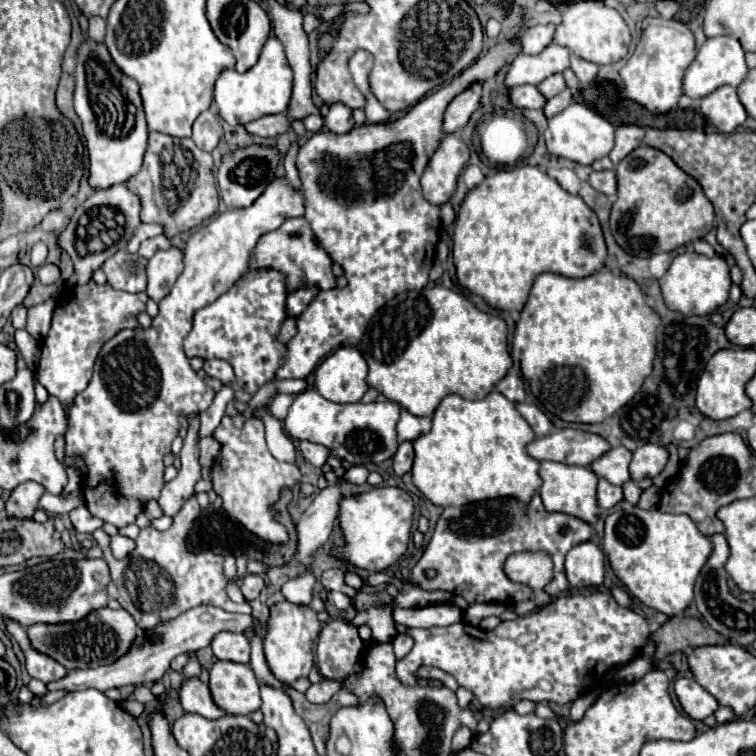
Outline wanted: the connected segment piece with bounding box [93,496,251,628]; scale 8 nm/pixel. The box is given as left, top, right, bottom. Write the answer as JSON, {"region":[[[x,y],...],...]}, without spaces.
{"region":[[[191,496],[175,514],[169,530],[159,532],[151,530],[151,526],[143,528],[135,540],[135,550],[121,560],[111,554],[109,536],[101,528],[93,532],[93,538],[101,546],[103,558],[111,570],[111,584],[107,588],[109,598],[119,600],[121,606],[135,618],[139,628],[153,628],[157,622],[175,618],[177,614],[199,604],[211,604],[227,612],[251,614],[249,604],[235,604],[225,592],[229,580],[223,576],[223,556],[213,554],[209,550],[203,550],[199,554],[187,550],[187,534],[200,512],[197,498]]]}

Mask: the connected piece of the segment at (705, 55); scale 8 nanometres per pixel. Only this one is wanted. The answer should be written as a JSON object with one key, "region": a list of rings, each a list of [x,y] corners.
{"region":[[[733,36],[707,38],[707,42],[699,48],[697,58],[693,60],[693,64],[685,72],[683,90],[691,98],[703,98],[703,96],[711,94],[719,86],[725,86],[725,84],[739,86],[747,76],[747,70],[749,68],[745,64],[745,52],[743,52],[743,48],[741,48],[737,38],[733,38]]]}

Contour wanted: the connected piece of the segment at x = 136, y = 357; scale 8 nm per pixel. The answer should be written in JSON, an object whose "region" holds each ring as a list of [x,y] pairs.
{"region":[[[285,178],[273,180],[269,188],[249,206],[249,208],[231,208],[213,216],[213,220],[201,230],[193,232],[183,248],[183,272],[179,274],[171,294],[159,300],[159,314],[153,318],[149,328],[121,330],[111,340],[107,340],[97,356],[95,372],[89,386],[79,392],[69,406],[69,424],[65,432],[65,452],[81,454],[87,462],[89,480],[101,480],[97,486],[85,482],[83,498],[87,508],[99,516],[103,522],[111,522],[117,528],[135,522],[135,516],[143,510],[151,498],[157,498],[163,488],[163,454],[171,450],[171,442],[177,436],[179,420],[177,416],[191,414],[197,410],[209,408],[215,398],[215,390],[197,376],[191,368],[189,358],[183,350],[185,334],[189,334],[193,326],[193,314],[221,294],[225,294],[241,276],[247,272],[247,260],[257,244],[257,240],[271,230],[277,230],[287,218],[303,216],[303,196],[301,192],[291,190]]]}

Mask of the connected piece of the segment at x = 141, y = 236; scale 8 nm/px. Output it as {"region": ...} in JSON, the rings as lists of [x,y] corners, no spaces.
{"region":[[[141,224],[141,226],[137,228],[137,232],[131,236],[131,240],[129,240],[129,244],[127,244],[127,252],[129,252],[129,254],[135,254],[137,248],[139,248],[139,244],[141,244],[145,238],[153,238],[153,236],[157,236],[157,234],[161,234],[161,232],[163,232],[163,228],[161,228],[159,224]]]}

